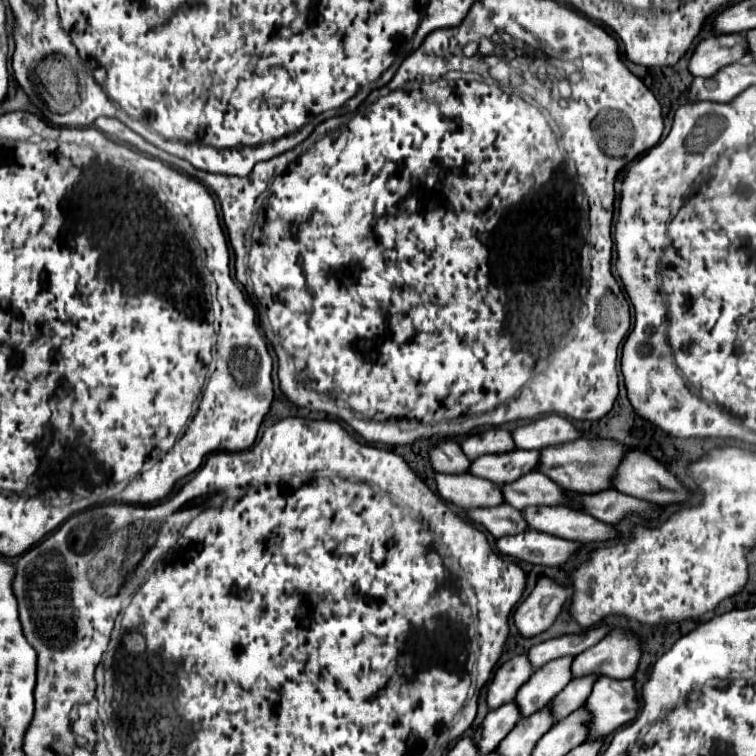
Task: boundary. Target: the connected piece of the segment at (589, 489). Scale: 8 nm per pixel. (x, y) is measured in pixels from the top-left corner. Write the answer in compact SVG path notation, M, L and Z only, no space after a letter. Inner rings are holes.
M575 439L559 445L551 445L539 451L539 469L549 479L553 479L557 485L567 487L571 491L581 493L593 493L603 491L611 487L613 471L617 469L617 463L621 459L621 453L625 451L625 445L609 439ZM597 465L597 471L595 471Z

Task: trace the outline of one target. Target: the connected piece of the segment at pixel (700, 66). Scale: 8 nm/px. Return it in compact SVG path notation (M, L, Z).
M719 35L719 37L707 37L699 41L699 45L693 51L693 57L689 59L687 71L693 77L709 79L713 77L721 67L737 63L745 57L747 47L745 39L741 35Z

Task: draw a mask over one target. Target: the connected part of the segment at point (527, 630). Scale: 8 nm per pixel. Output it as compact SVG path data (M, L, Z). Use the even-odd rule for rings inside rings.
M547 577L539 579L533 593L513 613L513 621L519 635L535 637L541 631L549 629L557 619L565 599L567 599L567 591L561 585L553 583Z

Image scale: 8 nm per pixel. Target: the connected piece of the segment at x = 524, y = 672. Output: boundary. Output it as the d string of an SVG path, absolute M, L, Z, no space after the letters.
M517 655L507 663L503 663L487 685L489 709L497 709L503 703L513 701L517 689L531 677L531 673L533 673L533 667L529 665L525 655Z

